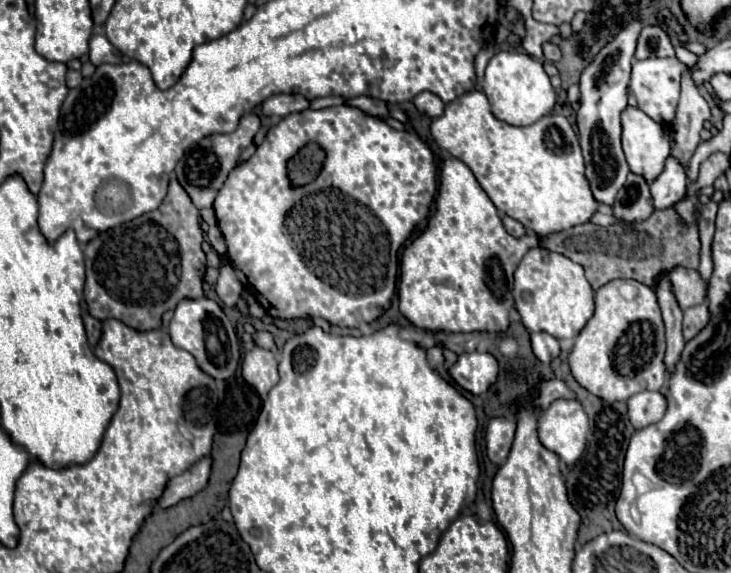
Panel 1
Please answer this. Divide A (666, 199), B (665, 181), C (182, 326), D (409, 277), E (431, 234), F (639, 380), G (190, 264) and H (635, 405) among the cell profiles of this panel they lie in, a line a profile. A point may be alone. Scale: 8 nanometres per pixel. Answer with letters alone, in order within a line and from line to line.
A B
C
D E
F
G
H

